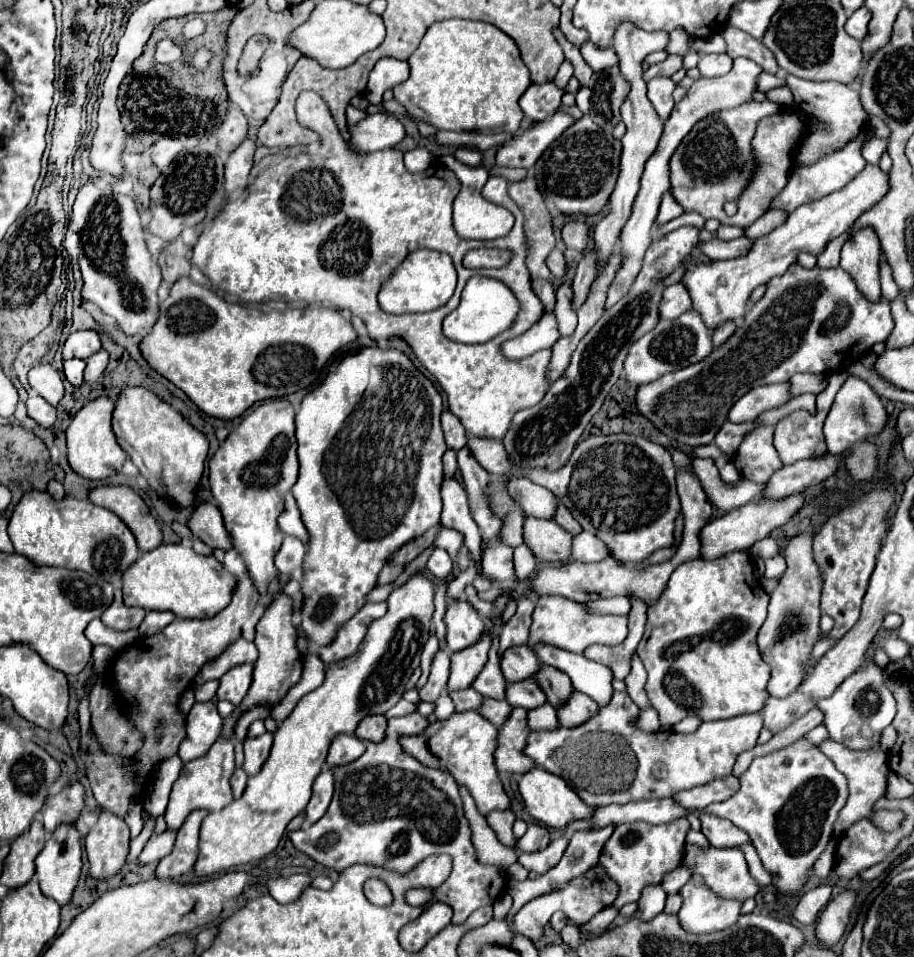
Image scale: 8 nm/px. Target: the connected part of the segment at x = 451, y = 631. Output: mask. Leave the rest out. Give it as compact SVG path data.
M447 600L445 612L447 624L447 648L451 652L459 652L461 648L469 648L477 640L483 638L485 622L477 614L477 610L463 600Z

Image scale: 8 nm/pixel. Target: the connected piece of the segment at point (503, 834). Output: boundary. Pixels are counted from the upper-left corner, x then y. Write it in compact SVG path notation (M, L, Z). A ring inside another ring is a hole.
M495 810L487 816L487 822L489 826L493 828L493 832L497 834L499 842L507 848L513 848L515 850L515 844L517 844L517 838L513 834L513 822L515 822L515 814L511 810Z

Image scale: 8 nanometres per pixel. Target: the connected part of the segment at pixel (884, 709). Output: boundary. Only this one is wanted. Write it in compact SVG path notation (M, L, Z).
M875 660L865 662L859 672L853 672L839 684L839 688L827 700L821 700L817 708L825 712L825 726L835 742L849 746L851 750L869 750L877 746L883 728L887 728L895 718L895 698L889 688L885 688L887 674L877 668Z

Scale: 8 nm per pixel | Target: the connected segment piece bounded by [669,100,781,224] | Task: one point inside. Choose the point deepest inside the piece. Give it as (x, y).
(714, 162)

